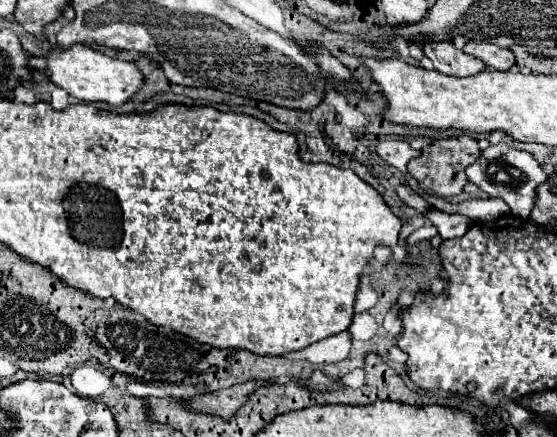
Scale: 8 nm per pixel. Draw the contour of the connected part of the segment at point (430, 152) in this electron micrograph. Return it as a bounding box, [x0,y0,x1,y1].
[408,135,480,197]

